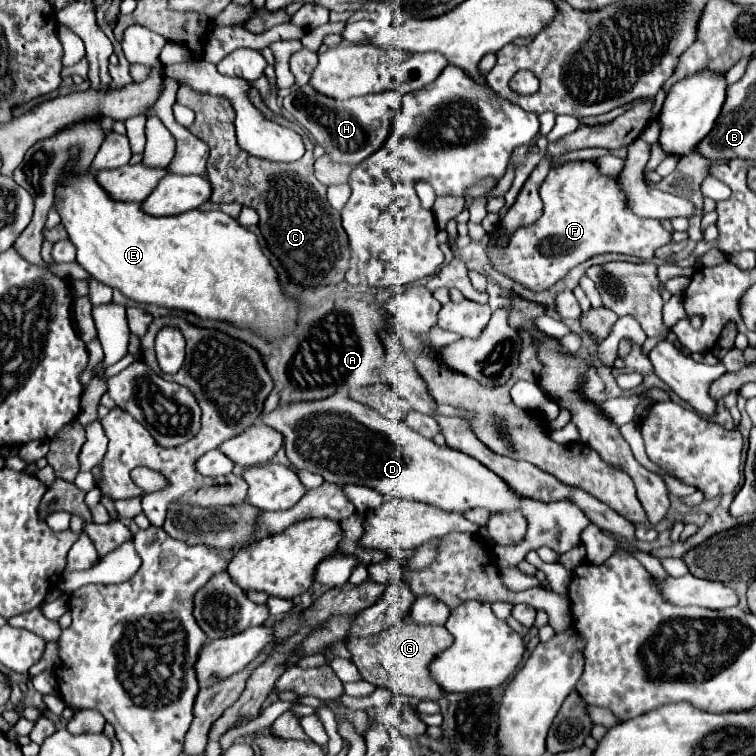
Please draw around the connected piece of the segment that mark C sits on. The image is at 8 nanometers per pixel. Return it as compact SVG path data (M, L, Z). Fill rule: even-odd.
M180 86L178 102L196 112L196 120L188 130L210 148L206 162L206 174L214 188L210 200L214 204L238 202L258 212L260 232L266 238L270 252L288 272L290 282L304 288L342 282L350 260L348 236L342 228L340 214L332 210L326 200L326 186L320 184L314 176L314 144L310 142L308 134L298 126L296 132L302 136L306 146L306 154L300 160L288 164L268 162L256 156L248 156L248 152L236 144L236 112L228 98L214 98L194 92L188 86Z

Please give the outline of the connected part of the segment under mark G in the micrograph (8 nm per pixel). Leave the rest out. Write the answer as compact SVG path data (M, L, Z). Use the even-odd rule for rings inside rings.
M400 622L400 626L392 626L386 632L380 632L380 636L372 636L372 640L346 640L346 648L350 650L352 662L360 670L362 678L376 688L384 686L394 694L412 696L418 700L440 700L446 692L436 684L428 666L440 652L450 648L452 642L454 636L444 626L416 628L416 624Z

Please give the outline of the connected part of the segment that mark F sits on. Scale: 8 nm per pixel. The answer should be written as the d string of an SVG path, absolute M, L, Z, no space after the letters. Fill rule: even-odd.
M568 162L560 168L552 168L540 186L540 198L544 202L544 212L534 224L520 226L518 230L514 230L508 236L508 242L504 246L492 246L492 244L486 246L486 254L494 270L498 270L502 276L534 292L542 292L550 288L552 284L562 280L574 266L586 262L592 256L618 252L618 254L628 254L628 256L636 256L642 260L650 260L654 258L654 252L660 246L672 240L672 234L666 232L658 220L636 216L628 208L626 194L618 186L618 182L612 176L600 174L598 168L590 162Z

